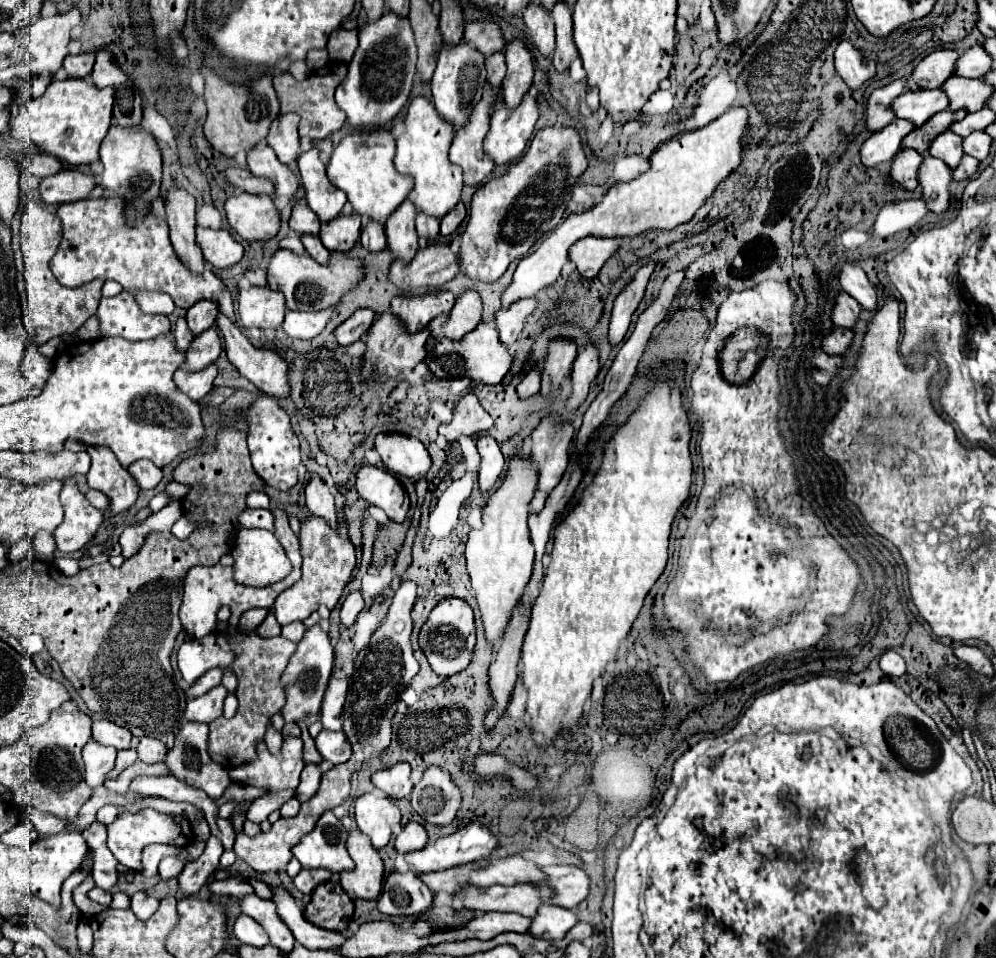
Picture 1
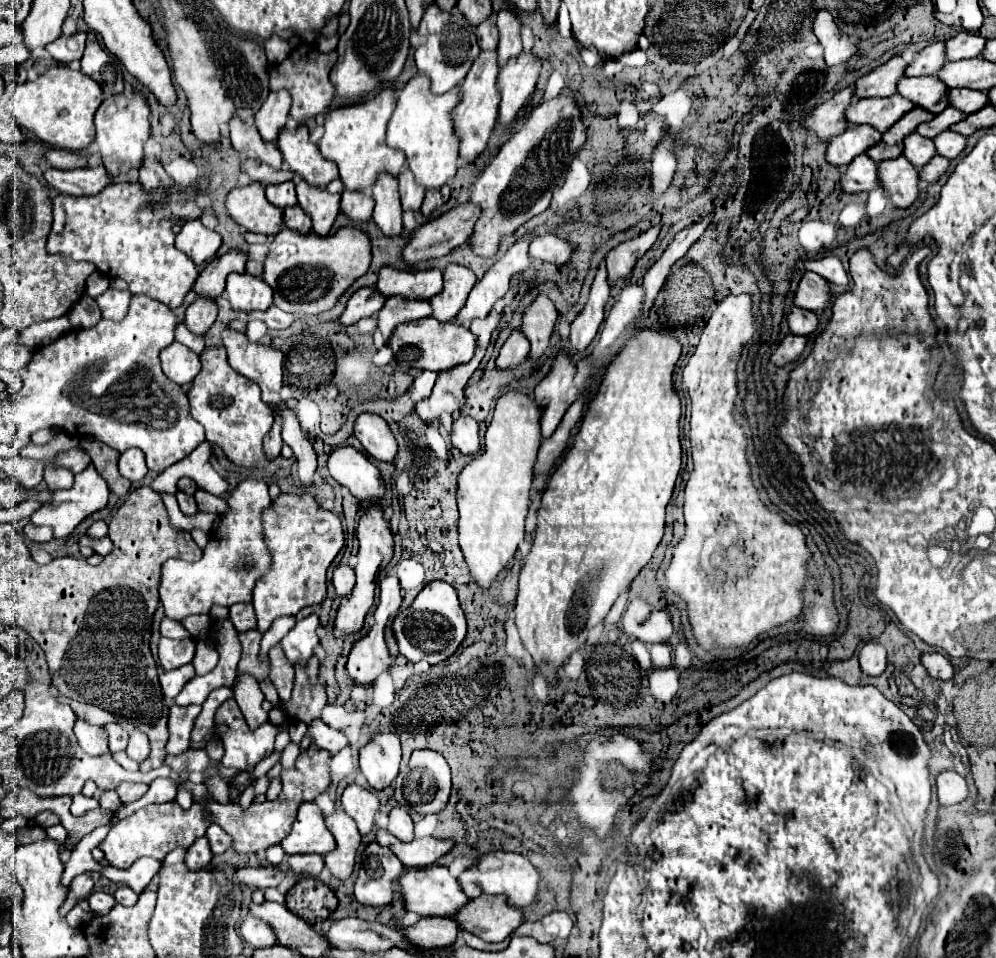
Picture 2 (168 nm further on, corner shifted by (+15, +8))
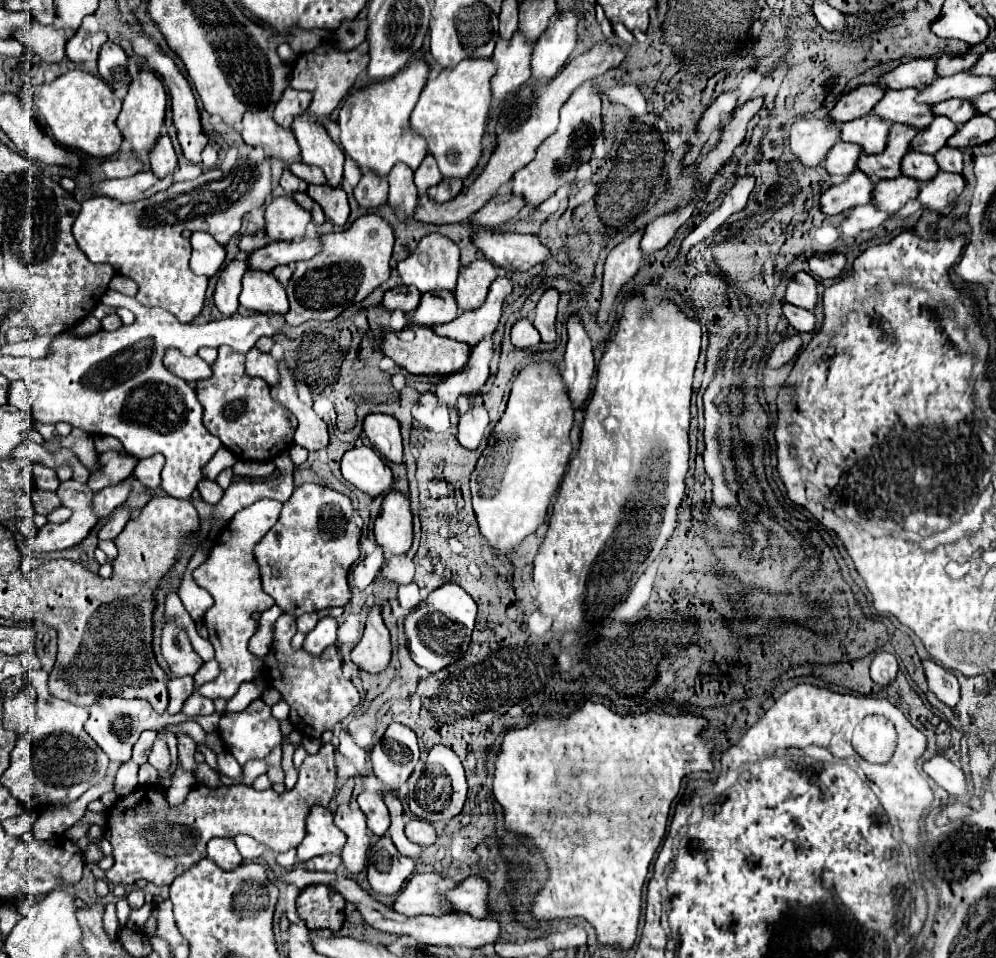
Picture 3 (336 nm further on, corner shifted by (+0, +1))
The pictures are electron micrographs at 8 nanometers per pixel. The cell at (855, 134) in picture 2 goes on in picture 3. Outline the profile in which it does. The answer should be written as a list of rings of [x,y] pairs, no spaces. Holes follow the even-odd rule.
[[[839,142],[835,144],[835,148],[831,148],[823,166],[833,178],[845,178],[857,170],[857,162],[861,154],[863,154],[863,148],[859,148],[859,144]]]

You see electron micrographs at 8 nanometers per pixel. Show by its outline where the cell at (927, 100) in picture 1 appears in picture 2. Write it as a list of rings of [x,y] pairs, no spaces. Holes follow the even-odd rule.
[[[892,95],[884,99],[860,99],[846,109],[844,117],[850,125],[872,125],[884,133],[910,109],[914,105],[908,99]]]

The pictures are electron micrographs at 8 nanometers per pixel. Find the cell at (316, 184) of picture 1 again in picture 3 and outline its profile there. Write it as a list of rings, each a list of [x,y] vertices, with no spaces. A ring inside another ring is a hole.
[[[305,114],[293,120],[291,130],[301,146],[301,158],[309,166],[319,166],[325,172],[327,184],[337,188],[343,180],[345,154],[331,140],[327,130],[319,122],[311,122]]]

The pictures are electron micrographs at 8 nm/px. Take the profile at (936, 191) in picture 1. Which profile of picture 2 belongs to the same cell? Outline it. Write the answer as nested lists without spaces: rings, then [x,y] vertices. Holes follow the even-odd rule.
[[[906,157],[882,161],[878,165],[882,189],[890,193],[890,201],[896,207],[910,207],[918,199],[918,171]]]

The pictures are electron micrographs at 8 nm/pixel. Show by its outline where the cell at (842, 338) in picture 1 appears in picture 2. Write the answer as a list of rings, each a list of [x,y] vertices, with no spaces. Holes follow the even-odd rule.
[[[792,305],[788,311],[788,325],[790,331],[796,335],[810,335],[818,327],[818,317],[808,309],[800,309]]]

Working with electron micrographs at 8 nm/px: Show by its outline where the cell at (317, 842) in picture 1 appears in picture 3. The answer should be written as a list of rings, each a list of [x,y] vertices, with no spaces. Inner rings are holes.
[[[313,806],[307,816],[307,834],[297,846],[299,862],[323,854],[341,854],[347,836],[333,824],[333,812],[325,806]]]

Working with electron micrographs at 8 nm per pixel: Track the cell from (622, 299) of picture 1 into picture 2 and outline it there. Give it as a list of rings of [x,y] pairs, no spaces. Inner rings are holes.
[[[660,225],[650,227],[648,231],[622,241],[620,245],[616,245],[608,255],[606,255],[606,265],[608,265],[608,281],[614,283],[622,277],[626,277],[632,267],[636,265],[636,261],[654,245],[654,241],[658,239],[660,233]]]

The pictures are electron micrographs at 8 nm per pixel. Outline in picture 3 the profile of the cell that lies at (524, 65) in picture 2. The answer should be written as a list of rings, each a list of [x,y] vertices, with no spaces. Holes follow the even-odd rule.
[[[567,12],[559,16],[551,28],[535,42],[531,54],[531,78],[551,82],[567,62],[577,42],[577,14]]]

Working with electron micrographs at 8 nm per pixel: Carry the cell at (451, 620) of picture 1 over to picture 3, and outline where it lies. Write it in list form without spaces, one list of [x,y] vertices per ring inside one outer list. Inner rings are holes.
[[[449,582],[437,588],[435,592],[431,592],[427,600],[423,600],[421,606],[411,610],[409,616],[405,618],[407,646],[413,662],[429,672],[439,672],[449,664],[457,662],[459,658],[463,658],[471,644],[475,614],[477,614],[477,604],[461,586]]]

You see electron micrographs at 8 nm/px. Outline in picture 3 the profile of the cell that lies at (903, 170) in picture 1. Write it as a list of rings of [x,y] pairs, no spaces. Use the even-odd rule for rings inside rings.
[[[853,172],[845,182],[831,186],[821,194],[821,210],[829,216],[845,212],[849,208],[869,204],[873,200],[875,180],[865,172]]]

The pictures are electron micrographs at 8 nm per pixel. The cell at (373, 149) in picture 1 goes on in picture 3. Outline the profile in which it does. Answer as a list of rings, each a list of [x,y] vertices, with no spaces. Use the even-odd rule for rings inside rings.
[[[415,60],[411,62],[403,72],[399,72],[399,76],[393,76],[391,80],[383,80],[379,84],[369,84],[367,88],[361,88],[353,94],[349,94],[349,98],[345,100],[343,108],[339,110],[339,146],[343,148],[343,152],[347,156],[351,156],[355,160],[355,164],[361,168],[361,172],[375,172],[377,176],[387,176],[389,170],[397,164],[403,162],[407,164],[411,170],[417,170],[419,164],[423,162],[423,158],[427,156],[427,144],[423,144],[421,136],[415,136],[411,132],[409,126],[409,116],[419,100],[419,94],[425,86],[425,80],[429,76],[429,66],[423,60]]]

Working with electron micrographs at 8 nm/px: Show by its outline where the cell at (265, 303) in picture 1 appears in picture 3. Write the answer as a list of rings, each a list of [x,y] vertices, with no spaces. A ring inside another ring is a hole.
[[[245,272],[239,302],[243,308],[261,314],[285,314],[289,308],[283,284],[277,282],[269,272]]]

